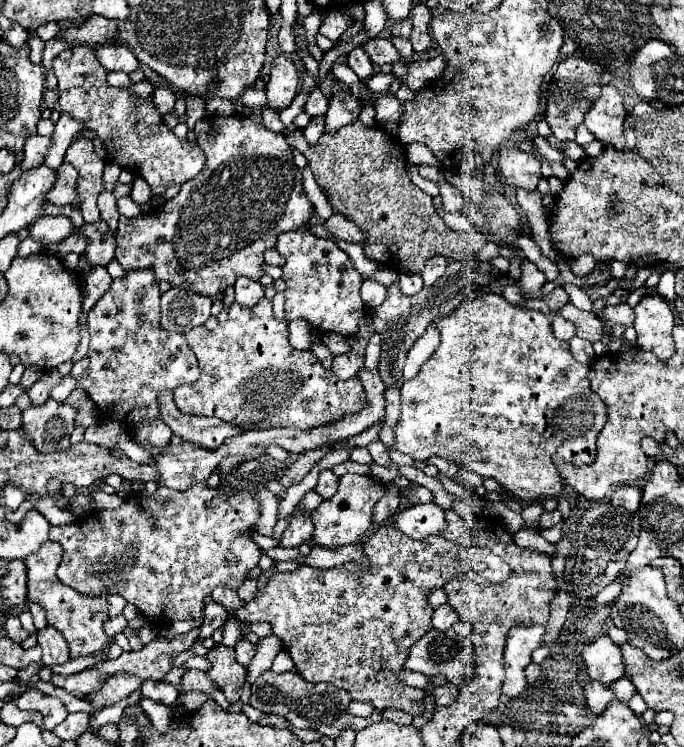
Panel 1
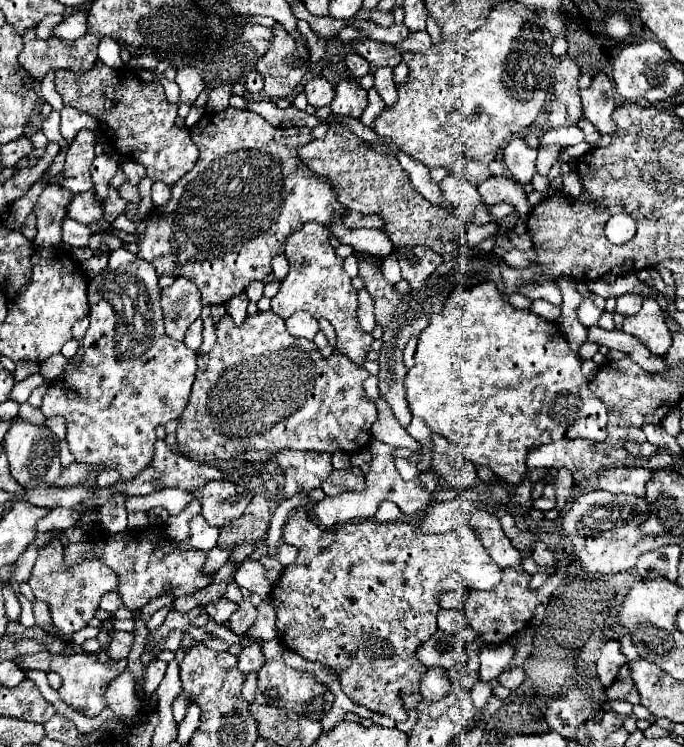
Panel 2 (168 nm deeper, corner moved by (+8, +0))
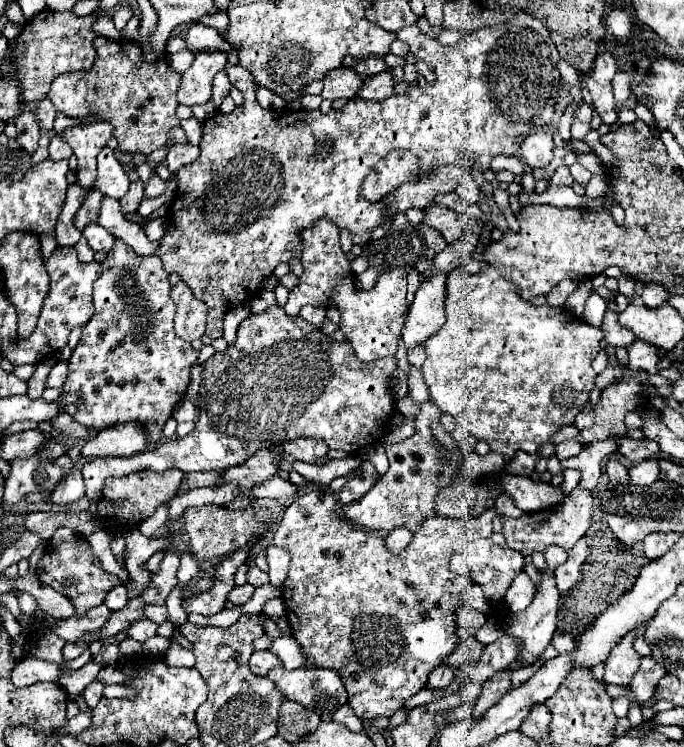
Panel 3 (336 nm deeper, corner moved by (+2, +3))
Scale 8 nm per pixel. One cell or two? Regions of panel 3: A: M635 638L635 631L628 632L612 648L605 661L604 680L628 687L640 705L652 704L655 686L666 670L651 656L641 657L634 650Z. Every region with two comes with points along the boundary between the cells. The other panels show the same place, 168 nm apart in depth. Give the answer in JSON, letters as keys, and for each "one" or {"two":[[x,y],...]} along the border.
{"A":{"two":[[641,657],[638,669],[627,684],[628,686]]}}

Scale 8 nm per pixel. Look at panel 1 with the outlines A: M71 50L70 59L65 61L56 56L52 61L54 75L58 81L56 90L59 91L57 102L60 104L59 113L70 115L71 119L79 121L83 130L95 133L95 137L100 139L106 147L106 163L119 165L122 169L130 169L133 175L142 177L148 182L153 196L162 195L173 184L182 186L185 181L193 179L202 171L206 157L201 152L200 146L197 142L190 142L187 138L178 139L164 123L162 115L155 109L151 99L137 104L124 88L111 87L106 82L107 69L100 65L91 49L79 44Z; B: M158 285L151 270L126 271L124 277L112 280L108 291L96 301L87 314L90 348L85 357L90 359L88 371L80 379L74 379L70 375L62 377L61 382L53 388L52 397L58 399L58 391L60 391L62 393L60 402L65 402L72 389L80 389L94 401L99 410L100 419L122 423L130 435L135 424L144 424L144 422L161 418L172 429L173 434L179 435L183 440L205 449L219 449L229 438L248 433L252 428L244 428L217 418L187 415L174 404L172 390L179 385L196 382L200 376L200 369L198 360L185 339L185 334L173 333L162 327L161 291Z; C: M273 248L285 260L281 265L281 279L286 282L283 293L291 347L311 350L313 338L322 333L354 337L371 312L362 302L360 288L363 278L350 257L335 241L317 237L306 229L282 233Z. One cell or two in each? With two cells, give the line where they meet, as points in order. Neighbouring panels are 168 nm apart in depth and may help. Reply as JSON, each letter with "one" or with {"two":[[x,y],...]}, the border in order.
{"A":"one","B":{"two":[[171,391],[165,390],[158,395],[157,405],[160,417]]},"C":{"two":[[288,321],[290,319],[303,318],[318,334]]}}

